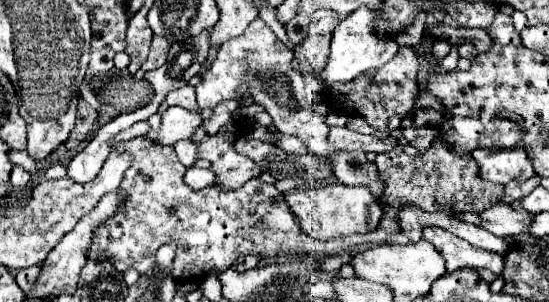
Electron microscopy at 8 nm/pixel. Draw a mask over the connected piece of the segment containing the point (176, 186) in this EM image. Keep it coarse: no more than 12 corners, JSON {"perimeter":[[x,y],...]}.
{"perimeter":[[172,146],[128,152],[88,260],[202,280],[242,256],[312,254],[276,186],[188,190]]}

